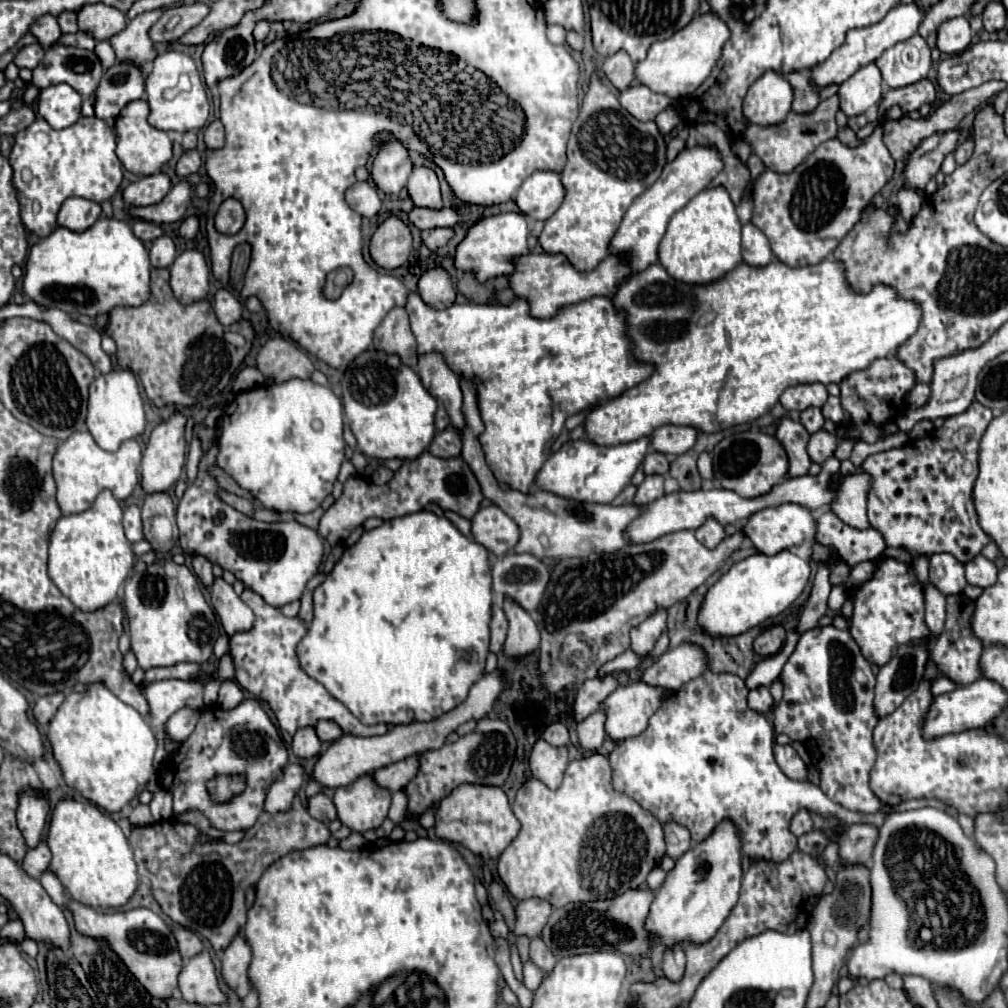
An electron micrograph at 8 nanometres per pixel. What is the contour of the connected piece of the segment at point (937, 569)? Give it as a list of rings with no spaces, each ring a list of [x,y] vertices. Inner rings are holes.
[[[945,552],[935,554],[933,563],[930,563],[931,558],[932,556],[929,557],[929,584],[945,596],[963,592],[963,588],[967,586],[963,564]]]

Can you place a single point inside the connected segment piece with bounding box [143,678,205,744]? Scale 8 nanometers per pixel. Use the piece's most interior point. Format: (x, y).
(166, 697)

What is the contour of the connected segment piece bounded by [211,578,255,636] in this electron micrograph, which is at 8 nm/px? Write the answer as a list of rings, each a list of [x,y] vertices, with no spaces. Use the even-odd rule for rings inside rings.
[[[215,578],[211,586],[211,604],[221,618],[221,624],[229,636],[239,630],[249,630],[253,626],[253,612],[251,608],[235,594],[233,586],[227,584],[223,578]]]

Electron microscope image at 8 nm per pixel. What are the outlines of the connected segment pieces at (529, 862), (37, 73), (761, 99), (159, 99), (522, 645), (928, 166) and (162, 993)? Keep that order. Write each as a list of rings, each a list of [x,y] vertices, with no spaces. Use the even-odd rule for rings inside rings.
[[[593,752],[569,762],[557,790],[549,790],[537,778],[525,780],[513,804],[521,830],[497,864],[499,878],[513,898],[541,898],[561,908],[569,902],[615,898],[629,888],[645,886],[647,874],[665,856],[663,826],[633,798],[615,792],[611,778],[609,758]]]
[[[55,44],[45,50],[45,58],[33,70],[31,84],[37,88],[47,88],[65,82],[87,98],[97,90],[101,76],[103,68],[95,52]]]
[[[767,70],[751,84],[743,100],[743,116],[761,126],[779,124],[791,110],[793,88],[781,72]]]
[[[177,50],[161,52],[153,62],[145,86],[147,86],[147,102],[151,106],[151,114],[149,114],[151,126],[159,130],[175,130],[175,132],[189,132],[205,126],[209,116],[209,100],[191,56]]]
[[[505,598],[503,610],[509,620],[509,632],[507,632],[507,640],[505,640],[505,648],[503,648],[505,654],[523,656],[523,654],[533,652],[539,646],[537,622],[533,622],[529,612],[523,610],[521,606],[517,606],[517,602],[513,602],[511,598]]]
[[[949,130],[949,132],[925,138],[911,152],[911,160],[909,160],[907,168],[905,168],[903,184],[909,186],[909,188],[913,188],[913,190],[925,188],[927,182],[929,182],[929,178],[937,174],[943,158],[949,152],[955,152],[957,138],[959,138],[957,130]]]
[[[43,872],[39,882],[47,890],[47,894],[51,896],[51,900],[55,904],[59,904],[59,906],[67,904],[71,908],[75,924],[77,924],[81,934],[101,938],[101,940],[109,942],[109,946],[117,952],[117,956],[125,962],[125,966],[147,988],[147,992],[151,996],[163,998],[163,1000],[173,996],[173,992],[177,990],[177,976],[181,972],[183,958],[181,958],[181,954],[177,950],[177,942],[173,938],[171,928],[165,924],[165,920],[161,916],[157,916],[155,912],[151,912],[147,908],[115,912],[115,914],[103,914],[101,910],[93,910],[93,908],[87,908],[83,904],[69,902],[59,878],[53,876],[51,872]]]

